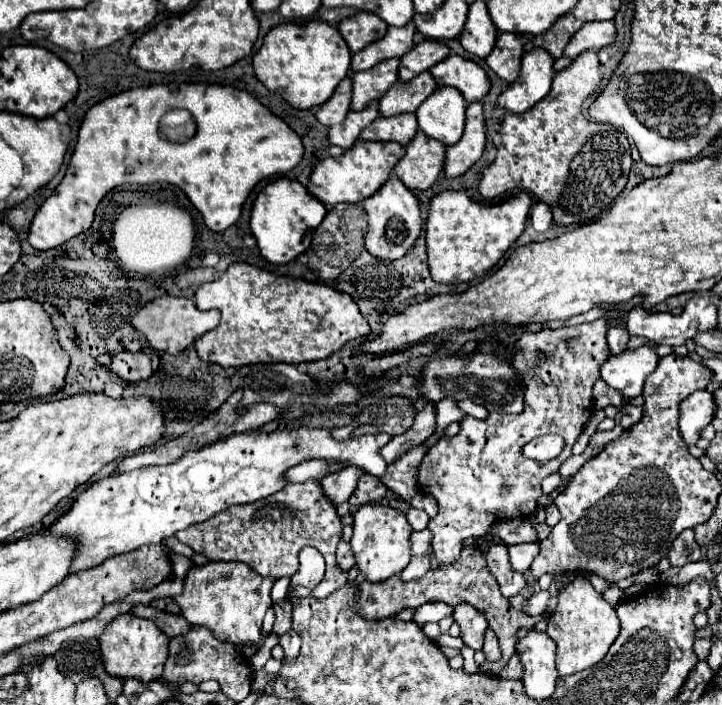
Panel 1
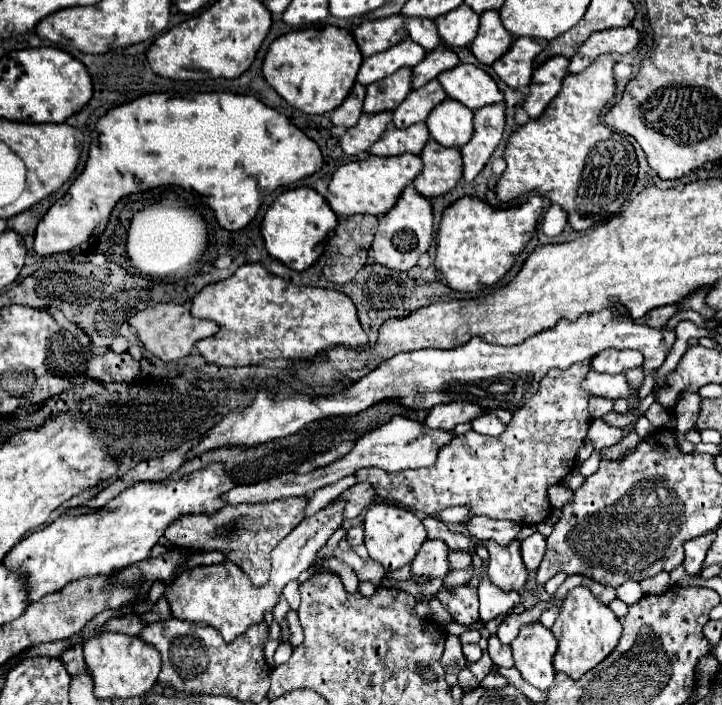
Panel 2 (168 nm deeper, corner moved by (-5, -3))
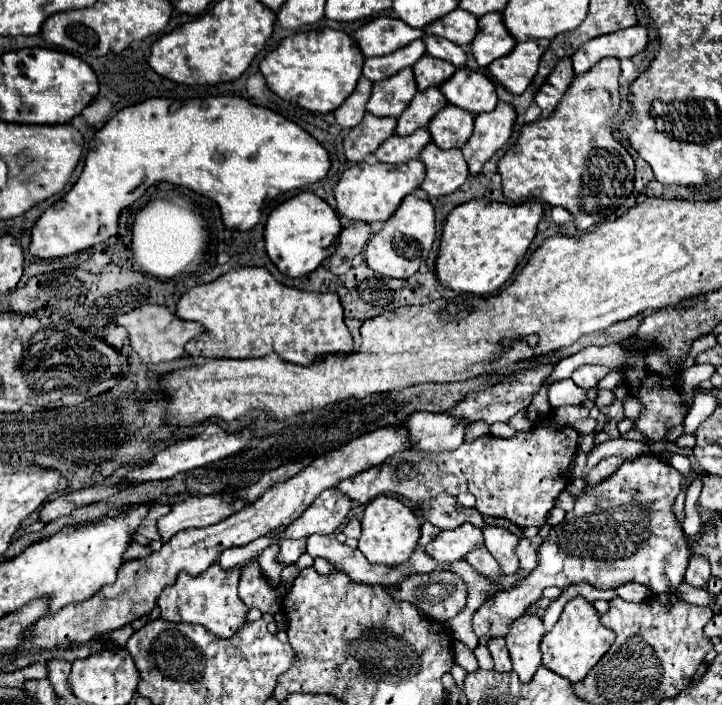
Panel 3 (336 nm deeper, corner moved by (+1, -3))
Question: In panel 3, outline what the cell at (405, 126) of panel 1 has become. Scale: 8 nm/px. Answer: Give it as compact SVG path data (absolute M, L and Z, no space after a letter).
M418 128L416 132L412 132L410 136L398 136L392 134L390 140L384 140L378 150L374 152L374 156L380 162L386 164L402 164L408 162L412 158L418 158L420 150L430 142L430 132L426 128Z

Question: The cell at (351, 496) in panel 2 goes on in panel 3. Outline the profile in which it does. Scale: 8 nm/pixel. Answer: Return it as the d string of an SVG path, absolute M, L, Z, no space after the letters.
M324 490L306 510L304 514L292 522L284 538L308 538L312 534L334 534L334 530L346 520L352 510L352 500L340 490Z

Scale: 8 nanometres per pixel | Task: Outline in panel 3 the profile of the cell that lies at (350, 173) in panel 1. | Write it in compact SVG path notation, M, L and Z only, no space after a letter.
M410 160L404 164L354 164L334 186L334 198L336 198L336 212L350 220L364 220L368 224L372 222L386 222L404 196L414 192L422 180L424 180L424 164L420 160Z

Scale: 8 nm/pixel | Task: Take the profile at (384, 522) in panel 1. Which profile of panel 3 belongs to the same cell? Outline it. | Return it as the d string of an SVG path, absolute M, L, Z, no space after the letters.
M378 496L364 510L362 536L360 536L358 550L366 556L368 562L386 564L386 566L398 566L398 564L408 562L412 552L416 550L418 538L420 538L418 516L404 502L400 502L398 498Z

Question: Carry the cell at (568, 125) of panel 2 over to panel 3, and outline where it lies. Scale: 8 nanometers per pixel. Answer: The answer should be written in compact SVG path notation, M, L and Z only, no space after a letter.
M600 60L590 72L574 76L552 116L522 126L516 144L498 160L502 192L510 202L536 198L566 208L578 230L608 220L630 196L634 160L612 136L612 118L620 108L620 60Z

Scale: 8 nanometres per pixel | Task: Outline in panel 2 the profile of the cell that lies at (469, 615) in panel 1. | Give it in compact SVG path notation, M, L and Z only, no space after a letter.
M468 584L454 586L454 588L442 586L436 596L458 624L470 626L478 620L478 590L476 588Z

